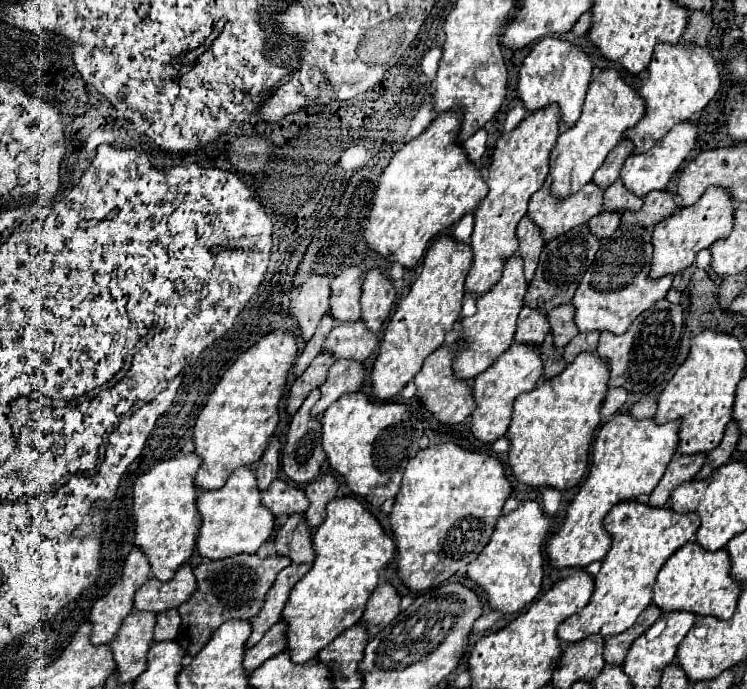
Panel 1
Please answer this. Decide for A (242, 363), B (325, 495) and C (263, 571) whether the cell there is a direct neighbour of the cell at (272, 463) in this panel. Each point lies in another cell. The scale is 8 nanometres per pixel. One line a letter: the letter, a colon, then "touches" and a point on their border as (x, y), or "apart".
A: touches (266, 448)
B: apart
C: apart

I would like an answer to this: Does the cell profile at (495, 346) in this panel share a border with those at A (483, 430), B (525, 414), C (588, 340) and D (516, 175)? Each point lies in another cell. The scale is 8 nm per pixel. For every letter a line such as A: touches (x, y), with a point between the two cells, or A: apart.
A: touches (495, 361)
B: apart
C: apart
D: touches (500, 276)

